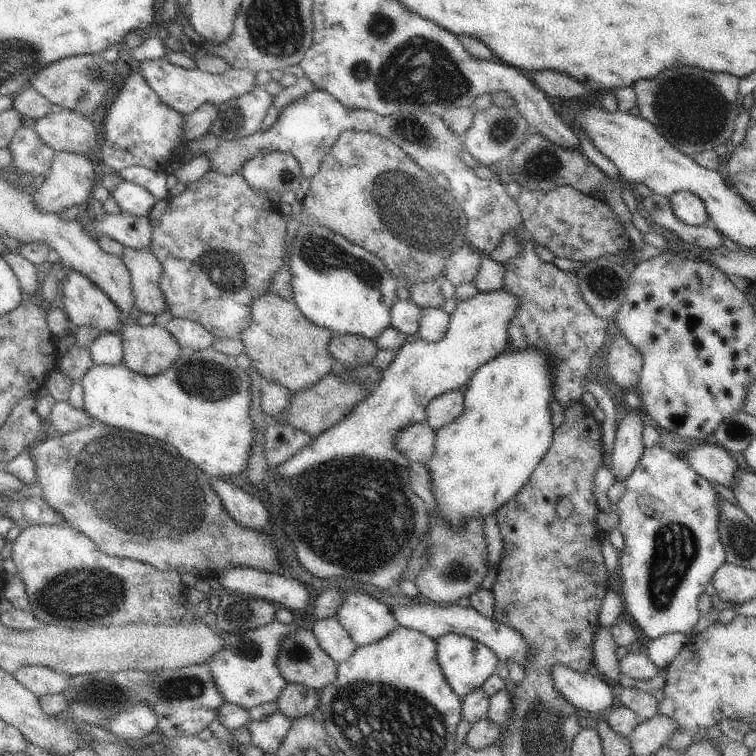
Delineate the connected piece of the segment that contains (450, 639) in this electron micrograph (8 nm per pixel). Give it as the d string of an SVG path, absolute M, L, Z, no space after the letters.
M449 633L435 640L437 662L452 691L464 699L470 692L481 688L484 682L501 667L498 656L486 644L471 637Z

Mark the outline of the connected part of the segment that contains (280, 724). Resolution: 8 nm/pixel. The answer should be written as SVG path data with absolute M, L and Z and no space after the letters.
M279 709L260 721L249 720L246 725L249 726L251 733L251 745L262 748L266 753L275 754L292 724L293 721Z

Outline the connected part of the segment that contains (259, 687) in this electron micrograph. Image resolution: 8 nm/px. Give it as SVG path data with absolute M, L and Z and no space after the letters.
M275 619L271 624L247 631L241 635L220 633L223 650L216 654L207 665L212 672L215 684L225 702L242 706L248 710L259 705L275 703L288 682L282 678L277 661L281 652L281 641L299 632L301 623L282 624Z

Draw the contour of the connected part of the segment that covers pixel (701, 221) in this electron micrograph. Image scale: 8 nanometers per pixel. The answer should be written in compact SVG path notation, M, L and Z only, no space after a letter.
M680 190L669 198L673 216L683 224L697 226L710 224L704 202L692 192Z

